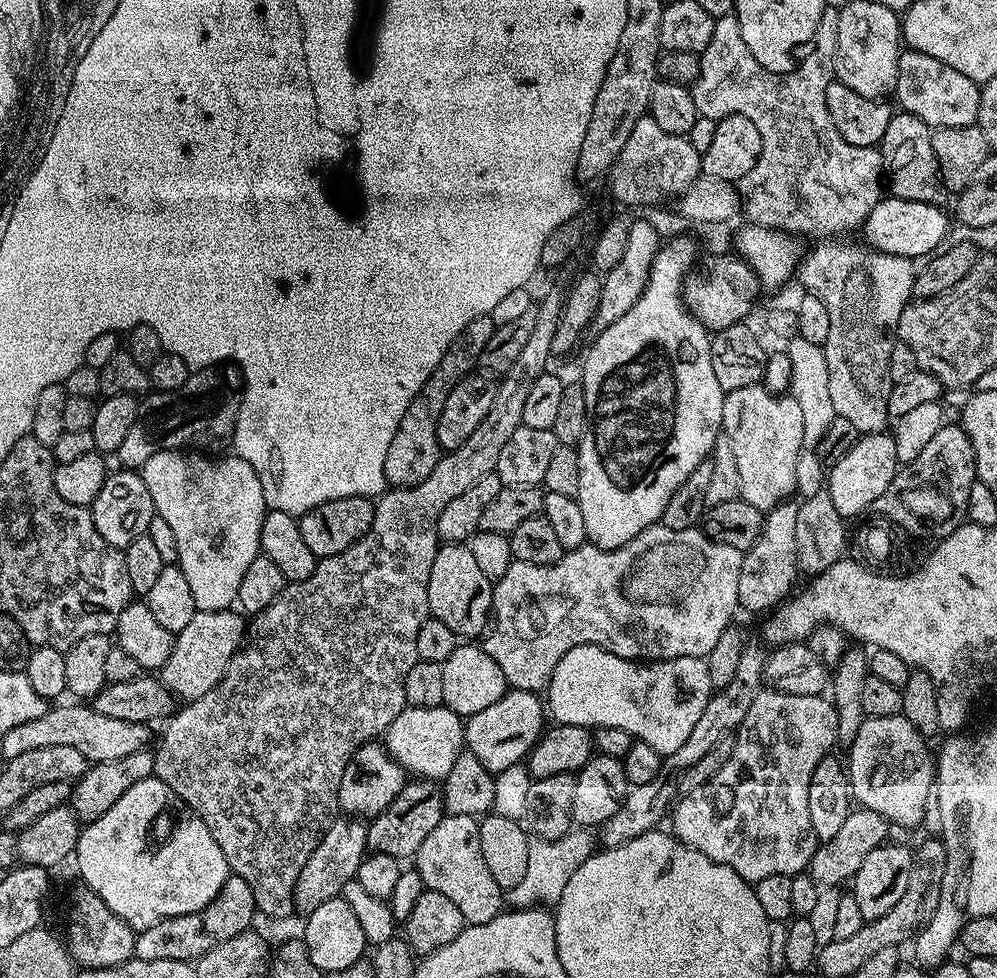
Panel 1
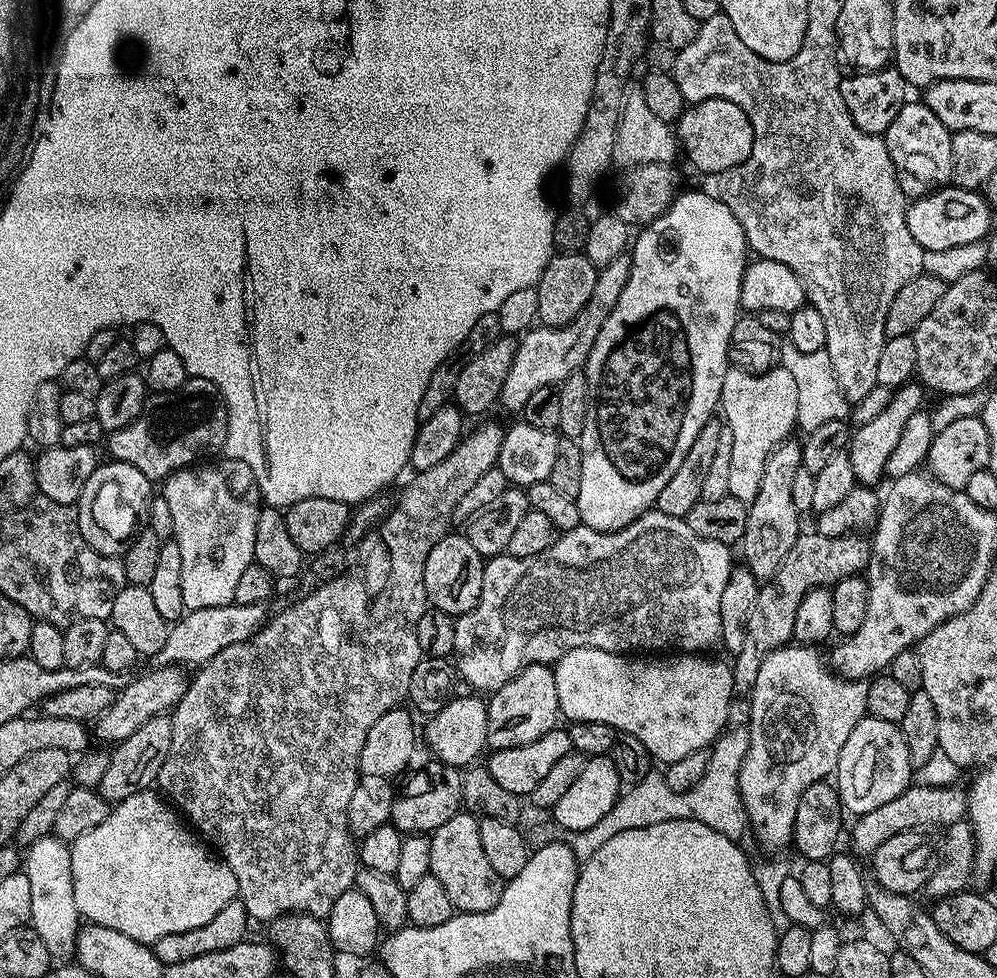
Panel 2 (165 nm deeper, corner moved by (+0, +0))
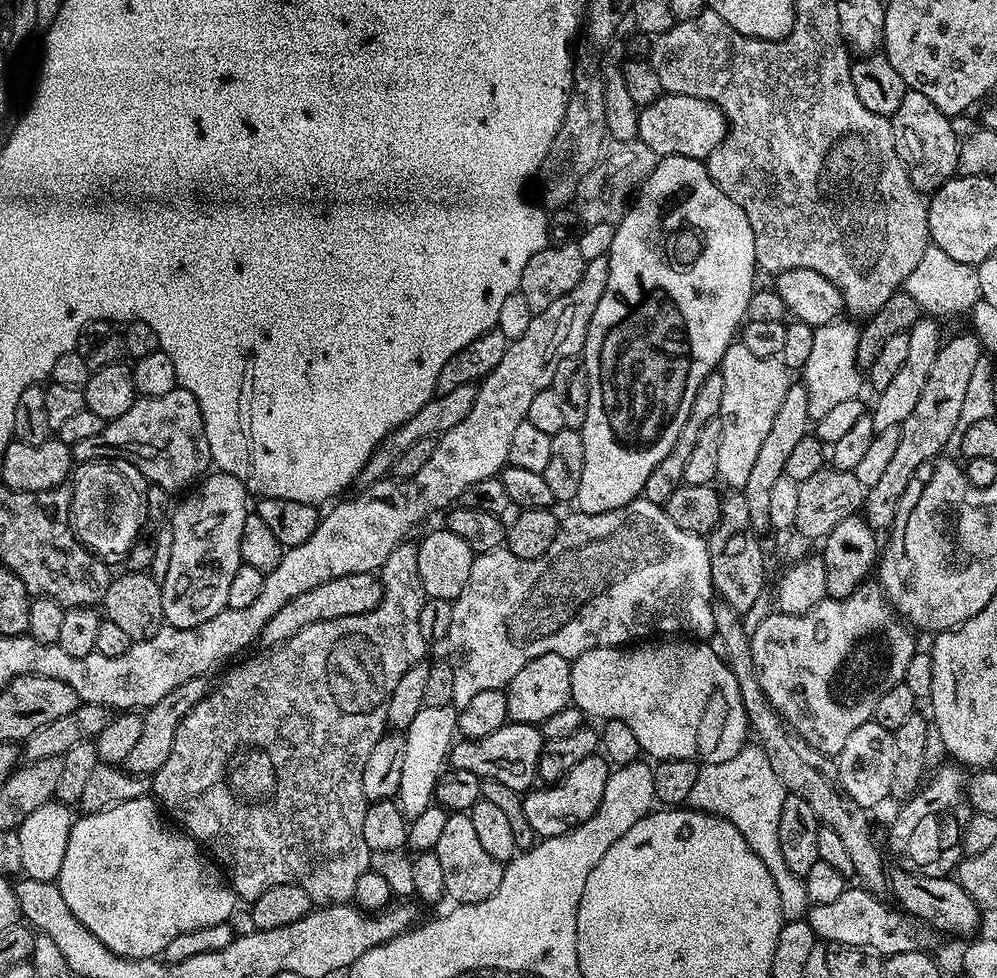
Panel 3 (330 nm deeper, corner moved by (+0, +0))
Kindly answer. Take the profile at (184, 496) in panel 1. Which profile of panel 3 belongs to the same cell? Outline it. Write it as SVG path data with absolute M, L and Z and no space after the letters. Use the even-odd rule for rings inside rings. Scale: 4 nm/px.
M216 470L205 475L192 491L187 493L189 496L181 504L179 501L175 505L170 517L170 527L174 530L174 550L170 550L170 570L162 582L162 610L165 621L173 628L196 628L228 607L230 582L234 579L234 570L238 570L242 562L242 526L246 526L246 518L250 515L250 493L246 485L229 472Z

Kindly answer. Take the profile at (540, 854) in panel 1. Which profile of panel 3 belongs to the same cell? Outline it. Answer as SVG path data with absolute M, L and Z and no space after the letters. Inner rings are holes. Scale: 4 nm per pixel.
M749 742L726 762L700 764L700 773L694 781L694 790L690 790L687 807L731 822L746 838L754 854L762 858L766 870L770 870L770 878L774 878L774 886L778 886L778 902L782 902L784 919L802 920L807 917L810 907L806 886L802 877L786 866L786 858L782 858L782 842L778 838L778 821L782 818L785 795L785 786L778 774L774 774L766 750L759 743Z

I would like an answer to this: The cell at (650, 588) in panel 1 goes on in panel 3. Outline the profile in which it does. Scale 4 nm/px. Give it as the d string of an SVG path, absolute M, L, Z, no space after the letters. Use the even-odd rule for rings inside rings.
M643 498L634 499L626 506L606 510L602 514L586 514L579 510L573 511L573 513L573 516L563 517L560 520L558 534L554 538L554 542L550 542L550 550L546 550L546 554L542 554L542 558L523 560L515 556L506 546L473 555L470 578L466 582L462 594L451 601L453 624L450 640L456 643L452 704L457 709L465 708L470 702L470 698L474 698L474 694L482 694L482 690L507 689L514 674L518 674L518 670L522 670L522 666L526 666L526 662L530 662L534 658L542 658L542 654L558 654L575 658L586 654L586 650L619 648L629 642L640 642L645 638L655 637L652 636L655 632L683 634L688 638L708 638L708 635L711 637L715 633L716 604L714 603L714 589L710 574L710 554L705 537L694 534L690 530L682 530L682 526L674 526L674 522L670 522L670 518L665 514L661 505Z

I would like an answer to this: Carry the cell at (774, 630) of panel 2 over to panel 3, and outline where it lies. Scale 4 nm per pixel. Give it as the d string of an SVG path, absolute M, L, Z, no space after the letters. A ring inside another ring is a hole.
M965 330L961 336L954 336L949 341L947 339L941 343L934 363L930 366L930 374L926 377L926 387L918 397L914 410L910 410L910 418L906 418L906 422L900 424L901 437L894 458L883 471L882 478L867 489L866 519L873 529L891 529L902 494L918 466L922 466L927 460L937 459L943 453L946 442L951 439L960 423L970 374L981 357L980 339L971 331Z

